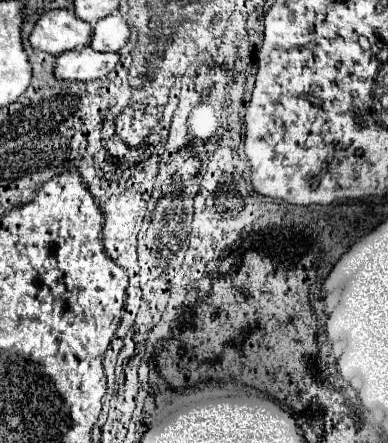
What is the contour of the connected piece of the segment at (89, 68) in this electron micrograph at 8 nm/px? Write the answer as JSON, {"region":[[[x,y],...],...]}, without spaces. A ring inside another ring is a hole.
{"region":[[[78,48],[58,54],[54,62],[54,76],[60,80],[88,82],[106,76],[118,62],[118,54],[96,52],[92,48]]]}

